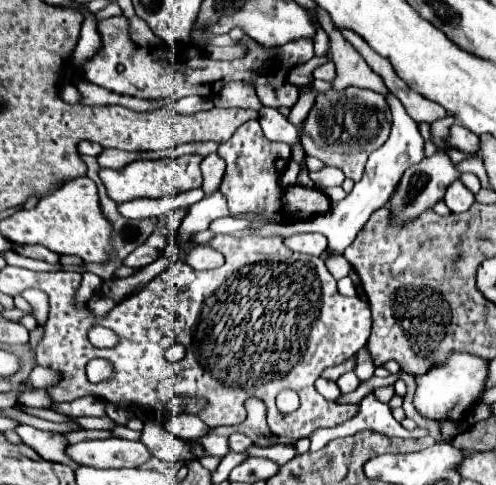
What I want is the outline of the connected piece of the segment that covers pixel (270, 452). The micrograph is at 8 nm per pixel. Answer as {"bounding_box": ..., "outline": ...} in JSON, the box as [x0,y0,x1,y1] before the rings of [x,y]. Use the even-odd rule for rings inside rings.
{"bounding_box":[246,444,296,466],"outline":[[[255,444],[247,448],[246,452],[251,457],[263,457],[277,462],[280,466],[286,464],[288,461],[296,456],[294,446],[275,445],[271,447],[260,447]]]}

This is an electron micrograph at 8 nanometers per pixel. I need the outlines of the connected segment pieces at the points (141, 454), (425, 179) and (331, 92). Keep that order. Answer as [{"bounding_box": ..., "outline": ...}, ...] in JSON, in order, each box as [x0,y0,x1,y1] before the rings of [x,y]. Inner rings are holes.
[{"bounding_box":[67,438,151,468],"outline":[[[123,438],[71,444],[67,454],[79,464],[93,468],[139,468],[151,458],[151,452],[143,442],[131,442]]]},{"bounding_box":[389,118,461,222],"outline":[[[443,118],[443,120],[437,120],[431,124],[431,138],[437,146],[437,152],[425,160],[421,160],[419,164],[415,164],[413,168],[405,170],[401,182],[399,182],[399,190],[395,196],[389,198],[389,208],[393,212],[393,220],[395,222],[405,222],[405,220],[411,220],[411,218],[417,218],[421,212],[433,208],[437,204],[437,200],[441,200],[445,196],[445,190],[449,184],[453,184],[455,180],[461,178],[461,172],[457,170],[457,164],[449,158],[449,148],[451,144],[447,142],[447,136],[449,136],[449,128],[453,126],[453,118]]]},{"bounding_box":[303,86,391,182],"outline":[[[349,86],[345,90],[329,88],[327,92],[317,92],[315,108],[309,112],[309,116],[303,122],[303,150],[307,156],[315,156],[323,160],[327,166],[335,166],[343,170],[345,176],[351,178],[353,182],[361,180],[369,154],[381,148],[381,144],[385,144],[385,140],[389,138],[389,128],[391,128],[389,116],[391,112],[389,112],[389,104],[385,102],[385,96],[373,90]],[[327,116],[329,116],[329,124],[331,120],[335,120],[335,124],[329,126],[331,132],[329,136],[323,134],[327,126]]]}]

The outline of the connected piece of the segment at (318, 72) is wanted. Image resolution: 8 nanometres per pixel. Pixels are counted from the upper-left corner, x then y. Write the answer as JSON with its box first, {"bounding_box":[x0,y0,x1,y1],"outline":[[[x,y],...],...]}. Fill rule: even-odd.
{"bounding_box":[313,60,335,82],"outline":[[[329,60],[321,66],[317,66],[313,70],[313,78],[321,78],[321,80],[327,80],[327,82],[333,82],[335,80],[335,64]]]}

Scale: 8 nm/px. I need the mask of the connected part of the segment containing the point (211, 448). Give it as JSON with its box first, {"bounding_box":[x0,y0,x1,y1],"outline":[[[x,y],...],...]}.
{"bounding_box":[201,436,229,456],"outline":[[[205,436],[201,438],[201,446],[205,448],[207,454],[213,454],[213,456],[225,456],[229,452],[225,436]]]}

